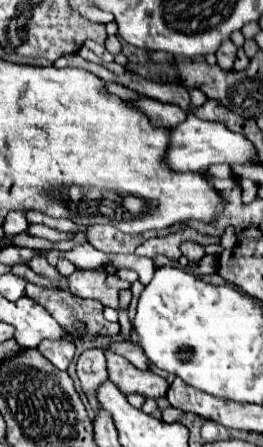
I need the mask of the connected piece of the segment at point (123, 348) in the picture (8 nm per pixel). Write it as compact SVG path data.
M111 342L109 344L109 350L127 358L133 366L137 368L149 368L147 366L147 358L143 354L143 350L139 348L139 344L131 344L131 342Z

